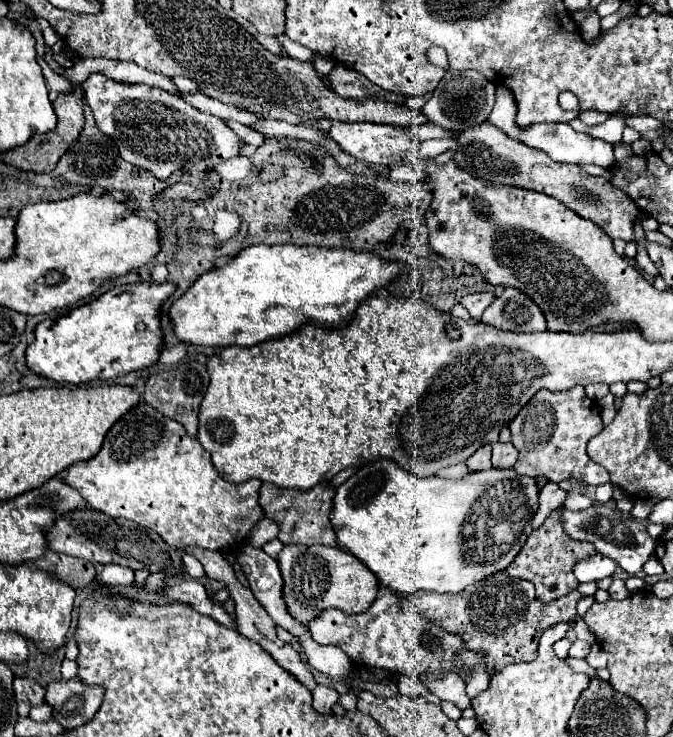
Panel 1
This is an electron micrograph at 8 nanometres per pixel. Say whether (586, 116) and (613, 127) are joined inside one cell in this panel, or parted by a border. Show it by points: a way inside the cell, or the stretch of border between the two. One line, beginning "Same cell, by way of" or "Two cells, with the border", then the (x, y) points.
Two cells, with the border (577, 116), (581, 121), (583, 121), (584, 124), (587, 124), (588, 126), (604, 123), (607, 119), (609, 119), (610, 116)

